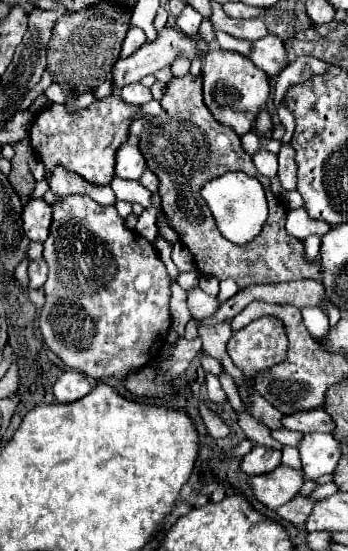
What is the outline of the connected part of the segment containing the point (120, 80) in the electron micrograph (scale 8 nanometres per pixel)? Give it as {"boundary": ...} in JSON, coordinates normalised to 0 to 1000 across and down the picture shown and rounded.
{"boundary":[[[491,49],[463,53],[440,78],[417,78],[376,103],[342,107],[325,118],[325,129],[319,129],[325,165],[342,165],[371,151],[394,151],[399,143],[411,143],[428,132],[445,132],[451,125],[486,122],[503,100],[514,96],[532,100],[537,107],[555,107],[566,100],[566,89],[560,89],[566,74],[572,71],[543,71],[514,53],[491,53]]]}

